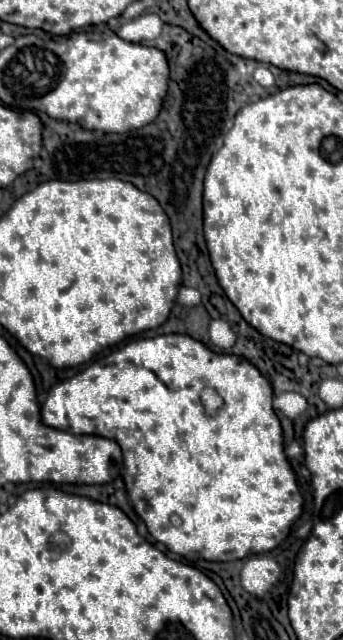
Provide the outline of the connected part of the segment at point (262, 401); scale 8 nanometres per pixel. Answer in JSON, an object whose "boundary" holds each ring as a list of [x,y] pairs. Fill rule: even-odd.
{"boundary":[[[165,334],[165,336],[155,336],[155,338],[143,338],[143,340],[135,340],[129,342],[121,348],[115,348],[107,354],[103,354],[101,358],[97,358],[95,362],[91,362],[85,370],[77,372],[73,378],[57,384],[51,392],[49,398],[45,400],[43,408],[43,422],[47,426],[65,430],[65,432],[73,432],[73,434],[99,434],[111,440],[117,440],[121,450],[123,450],[123,462],[125,462],[125,470],[123,470],[123,478],[125,478],[125,486],[127,486],[127,494],[135,506],[135,512],[145,520],[151,536],[157,542],[163,542],[171,552],[189,558],[189,560],[219,560],[219,562],[227,562],[227,560],[239,560],[251,554],[263,554],[273,550],[275,546],[279,546],[291,532],[293,522],[301,516],[303,512],[303,496],[299,492],[299,484],[297,484],[297,476],[287,460],[285,454],[285,446],[283,446],[283,428],[281,422],[273,410],[273,386],[269,382],[267,376],[263,376],[249,360],[235,356],[235,354],[219,354],[209,350],[205,344],[193,340],[191,336],[185,334]],[[203,388],[217,388],[219,396],[223,398],[223,406],[217,410],[217,414],[209,416],[203,412],[203,404],[199,400],[199,394],[203,392]]]}

